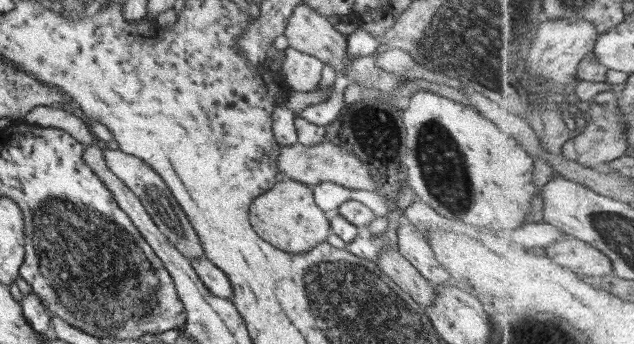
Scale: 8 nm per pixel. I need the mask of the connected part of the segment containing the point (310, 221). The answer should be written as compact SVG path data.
M292 179L276 182L268 191L255 197L249 209L249 222L254 232L270 245L288 253L304 253L327 242L331 229L329 217L316 205L313 188Z

